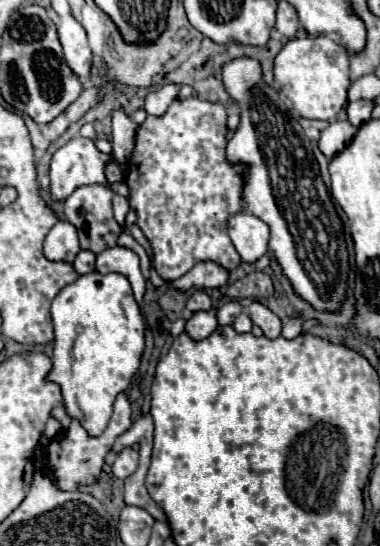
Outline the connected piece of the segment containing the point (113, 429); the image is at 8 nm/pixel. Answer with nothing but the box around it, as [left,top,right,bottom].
[46,393,132,491]

